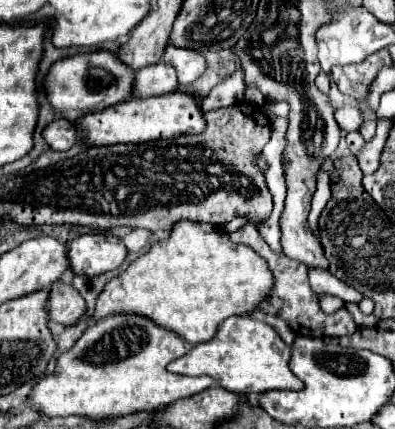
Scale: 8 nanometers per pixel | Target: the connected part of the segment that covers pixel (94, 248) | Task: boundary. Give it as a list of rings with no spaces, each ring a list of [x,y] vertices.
[[[82,234],[68,242],[68,258],[74,274],[98,276],[124,262],[126,246],[112,234]]]

